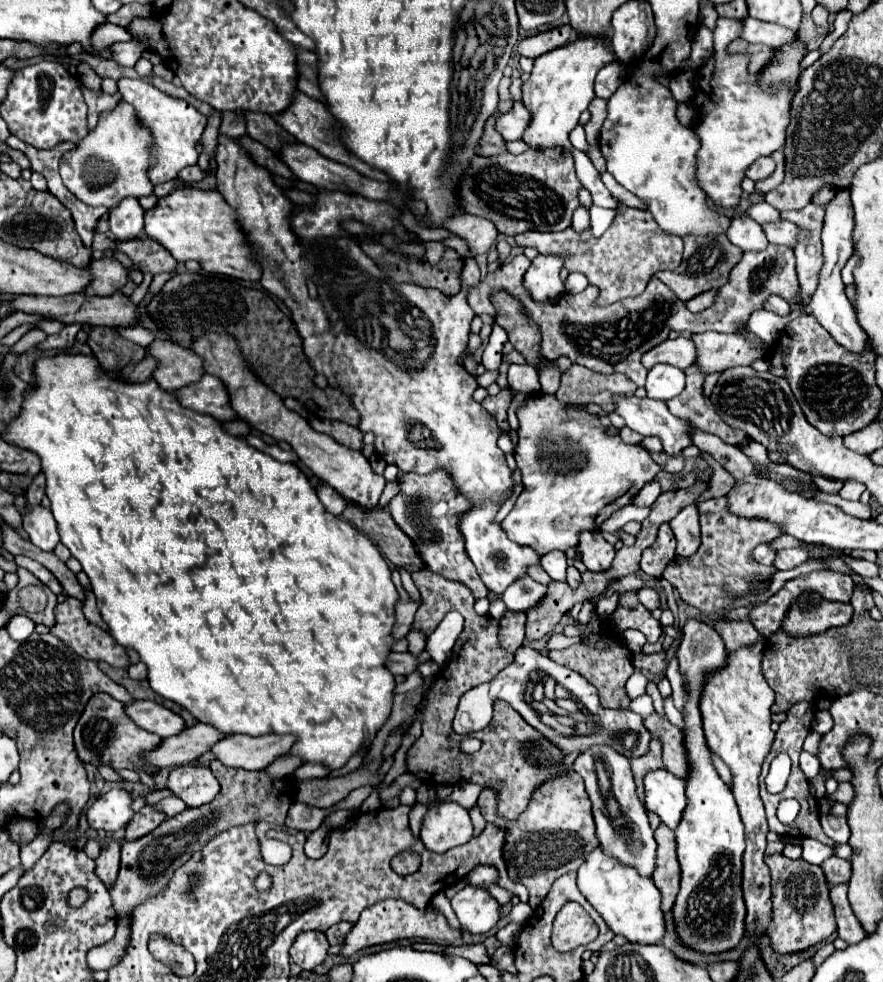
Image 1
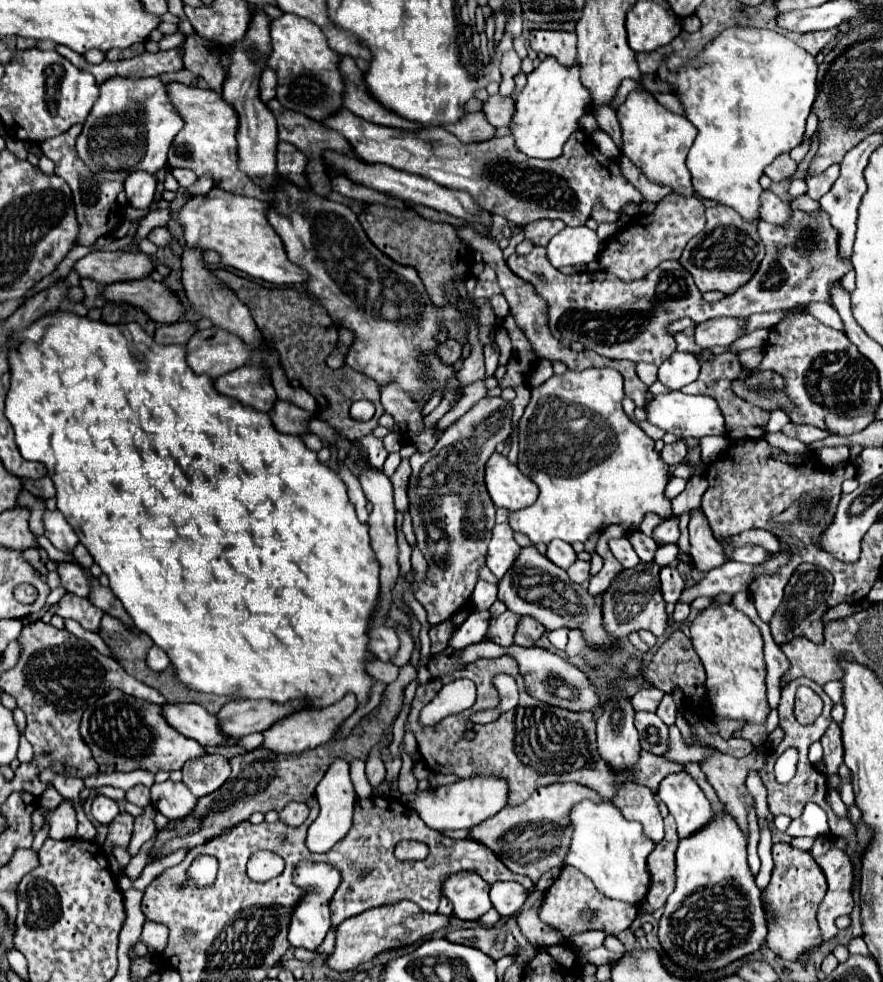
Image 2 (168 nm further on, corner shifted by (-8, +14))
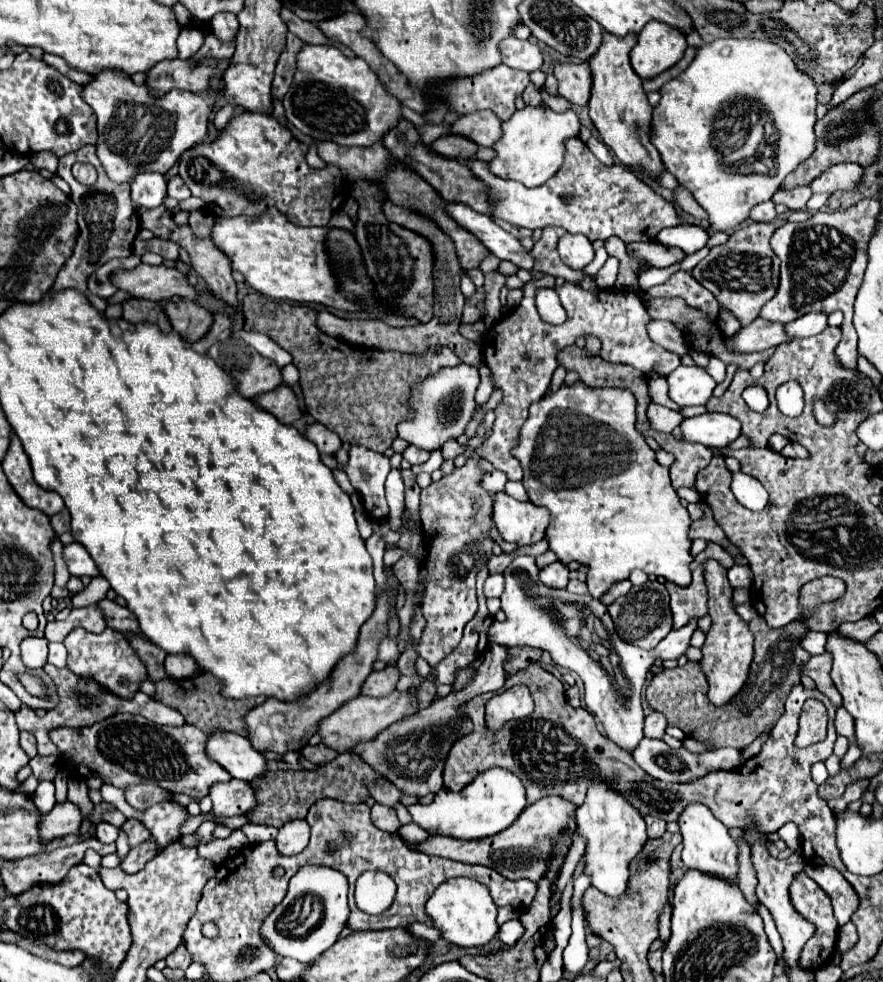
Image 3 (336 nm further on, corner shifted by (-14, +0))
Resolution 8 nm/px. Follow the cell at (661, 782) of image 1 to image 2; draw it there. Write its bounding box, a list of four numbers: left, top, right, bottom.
[657,770,713,838]

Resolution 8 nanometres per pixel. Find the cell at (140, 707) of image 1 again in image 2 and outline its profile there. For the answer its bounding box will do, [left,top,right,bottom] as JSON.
[161,704,225,746]

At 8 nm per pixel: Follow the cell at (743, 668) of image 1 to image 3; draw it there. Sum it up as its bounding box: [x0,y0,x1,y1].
[701,560,753,706]

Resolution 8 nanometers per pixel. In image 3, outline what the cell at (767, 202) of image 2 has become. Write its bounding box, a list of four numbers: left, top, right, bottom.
[749,200,777,222]

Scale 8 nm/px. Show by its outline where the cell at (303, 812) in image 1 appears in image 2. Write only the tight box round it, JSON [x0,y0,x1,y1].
[279,802,309,826]

